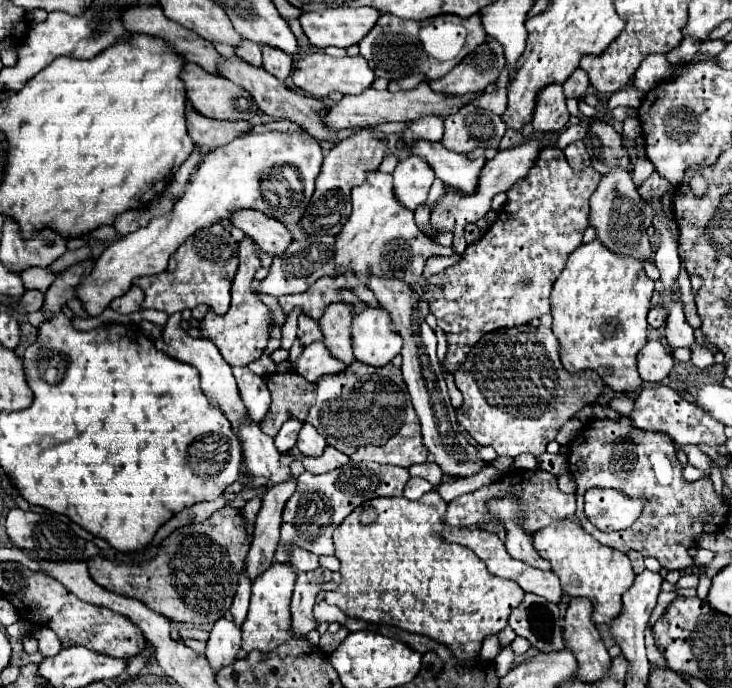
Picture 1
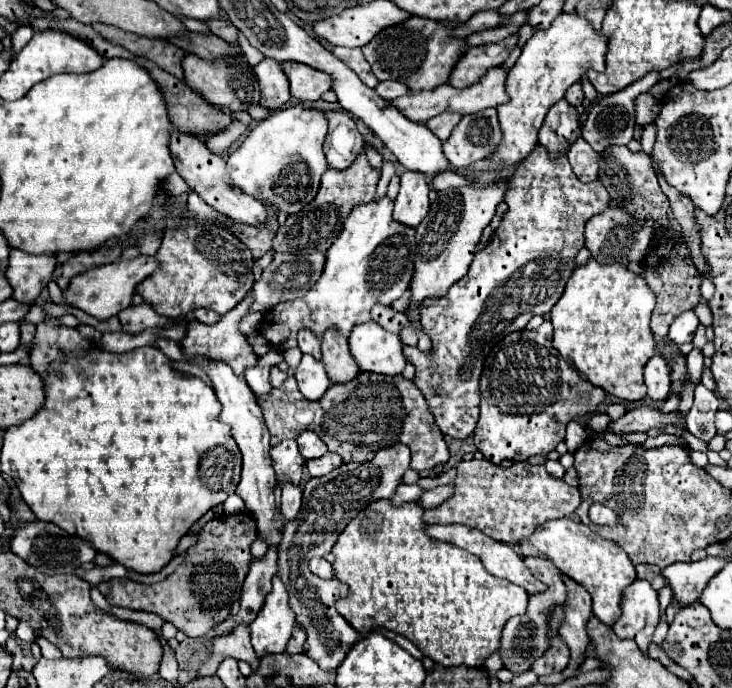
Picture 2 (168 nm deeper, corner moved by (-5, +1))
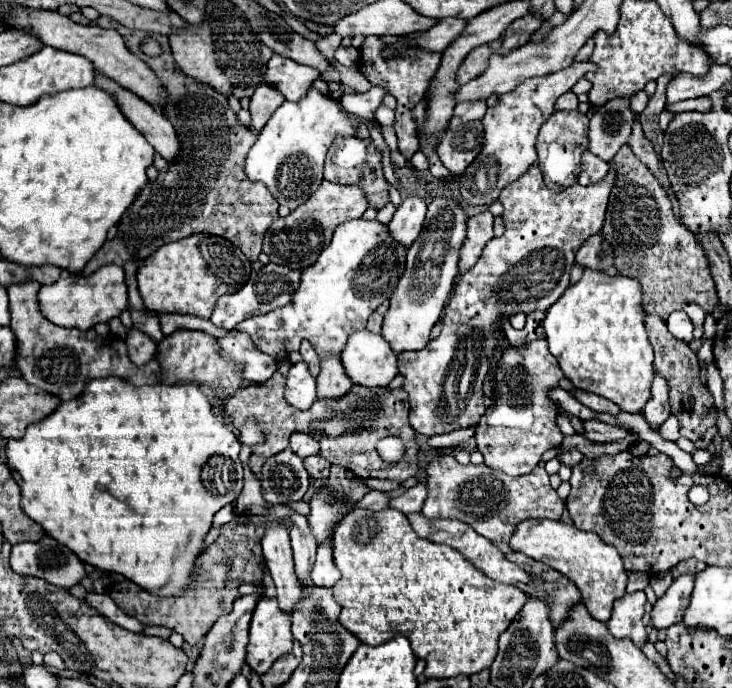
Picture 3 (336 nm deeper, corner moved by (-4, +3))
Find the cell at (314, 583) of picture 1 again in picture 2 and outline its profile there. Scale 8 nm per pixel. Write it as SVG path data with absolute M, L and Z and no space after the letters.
M295 625L293 629L293 635L287 643L287 653L303 653L303 645L305 645L305 639L307 639L307 633L301 625Z

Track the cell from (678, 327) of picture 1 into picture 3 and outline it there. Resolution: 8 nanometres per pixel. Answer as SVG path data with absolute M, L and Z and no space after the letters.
M674 311L674 313L666 319L666 323L668 323L670 333L672 333L676 339L680 339L680 341L684 341L685 343L690 343L694 339L694 326L690 317L688 317L684 311Z

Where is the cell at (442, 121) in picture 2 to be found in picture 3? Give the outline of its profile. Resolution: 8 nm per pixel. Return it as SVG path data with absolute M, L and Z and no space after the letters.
M486 101L482 103L458 103L454 109L454 117L450 121L450 127L460 127L468 121L478 121L486 113Z

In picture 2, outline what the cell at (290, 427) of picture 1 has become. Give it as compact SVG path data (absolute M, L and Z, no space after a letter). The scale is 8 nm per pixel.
M285 439L271 449L271 459L277 475L287 475L289 481L299 483L303 475L305 459L299 453L297 439Z

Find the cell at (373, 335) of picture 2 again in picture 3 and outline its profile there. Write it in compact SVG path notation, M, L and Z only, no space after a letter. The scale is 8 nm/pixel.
M368 329L350 335L340 359L354 385L386 387L398 375L398 357L382 335Z

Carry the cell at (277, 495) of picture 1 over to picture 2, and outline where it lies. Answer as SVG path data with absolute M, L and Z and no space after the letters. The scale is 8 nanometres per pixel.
M269 547L267 553L259 559L253 559L249 565L249 573L245 577L245 585L243 585L243 593L241 593L241 609L235 617L225 619L219 627L215 627L217 635L225 635L229 633L237 623L251 623L263 601L265 595L271 591L271 579L277 573L277 549Z

